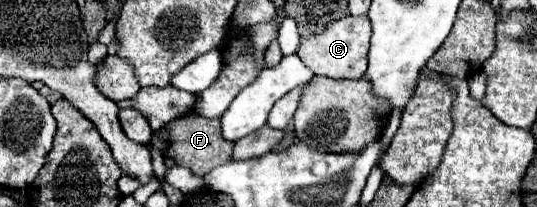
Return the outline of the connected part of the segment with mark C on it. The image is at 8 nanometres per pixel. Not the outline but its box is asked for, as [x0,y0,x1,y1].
[297,17,371,79]

